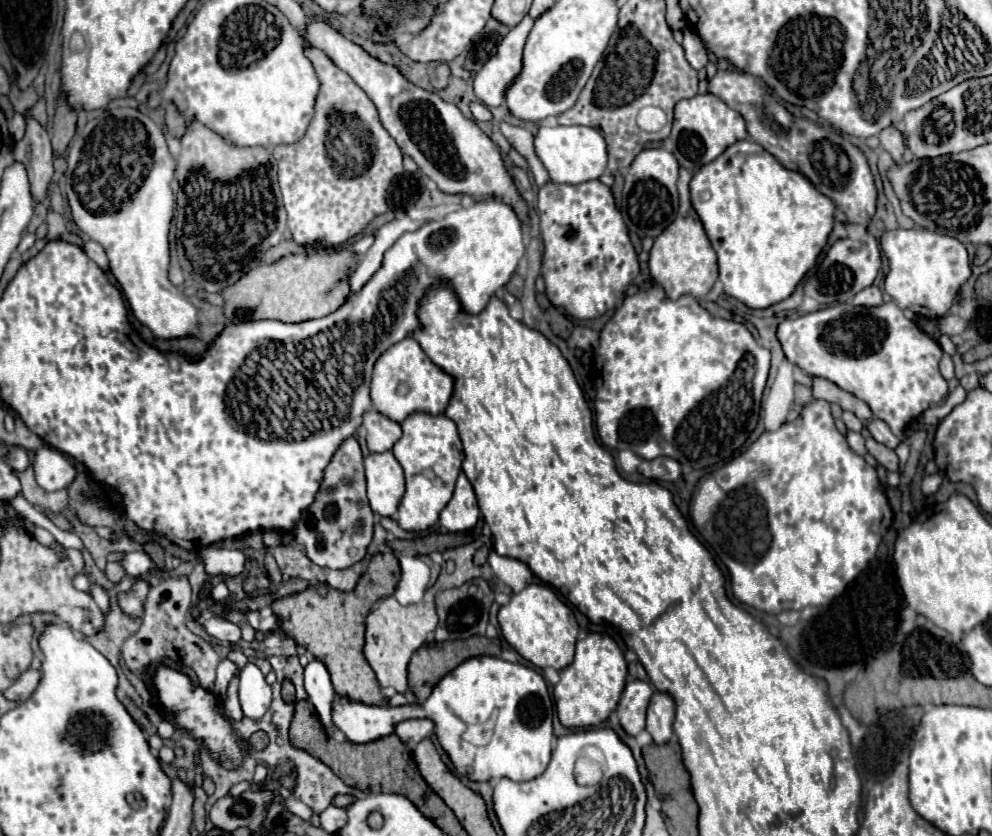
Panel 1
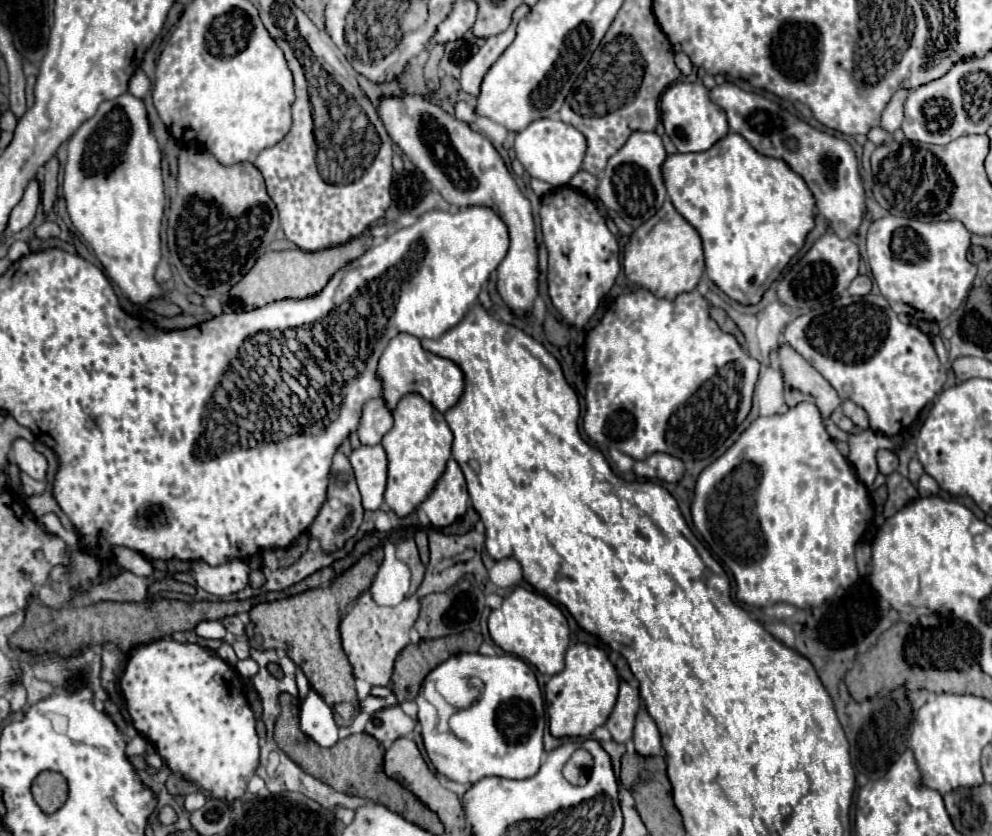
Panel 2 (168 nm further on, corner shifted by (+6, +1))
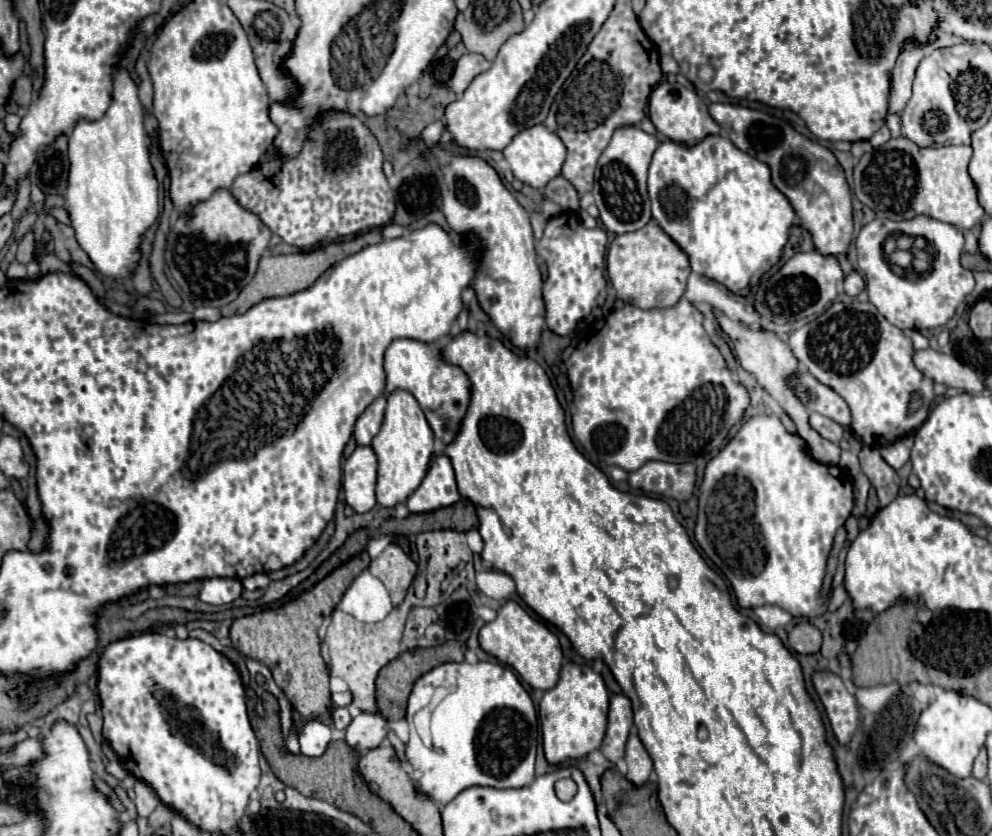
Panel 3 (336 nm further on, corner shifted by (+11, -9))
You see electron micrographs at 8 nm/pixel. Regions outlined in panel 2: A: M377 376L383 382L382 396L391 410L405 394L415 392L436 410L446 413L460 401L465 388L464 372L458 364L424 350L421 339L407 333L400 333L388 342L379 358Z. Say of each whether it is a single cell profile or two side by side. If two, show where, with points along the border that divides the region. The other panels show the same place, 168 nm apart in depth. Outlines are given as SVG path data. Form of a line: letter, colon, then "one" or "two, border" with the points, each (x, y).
A: one

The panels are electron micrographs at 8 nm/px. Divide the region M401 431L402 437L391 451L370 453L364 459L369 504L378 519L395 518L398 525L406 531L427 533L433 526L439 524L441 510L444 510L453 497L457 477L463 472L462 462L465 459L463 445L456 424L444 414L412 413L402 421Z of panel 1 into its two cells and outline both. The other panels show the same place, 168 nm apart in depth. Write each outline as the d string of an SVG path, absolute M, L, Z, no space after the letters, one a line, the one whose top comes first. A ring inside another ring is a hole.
M415 412L401 424L402 437L391 449L405 476L405 493L395 521L410 532L431 531L439 524L441 510L453 497L457 477L462 470L464 450L456 424L444 414Z
M391 451L370 453L363 463L372 512L378 519L395 518L405 493L402 466Z

